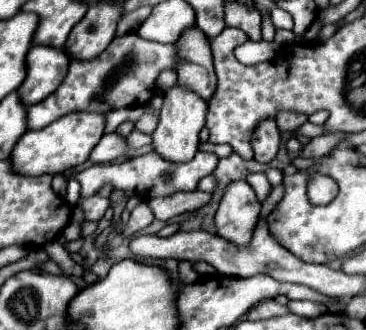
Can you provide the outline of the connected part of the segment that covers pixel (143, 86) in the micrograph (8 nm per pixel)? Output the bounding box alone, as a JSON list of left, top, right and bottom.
[28,32,176,130]

